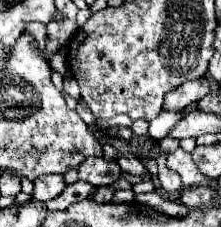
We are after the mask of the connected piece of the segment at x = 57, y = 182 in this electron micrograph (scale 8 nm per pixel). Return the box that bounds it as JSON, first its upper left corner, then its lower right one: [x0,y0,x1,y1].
[34,174,66,202]

